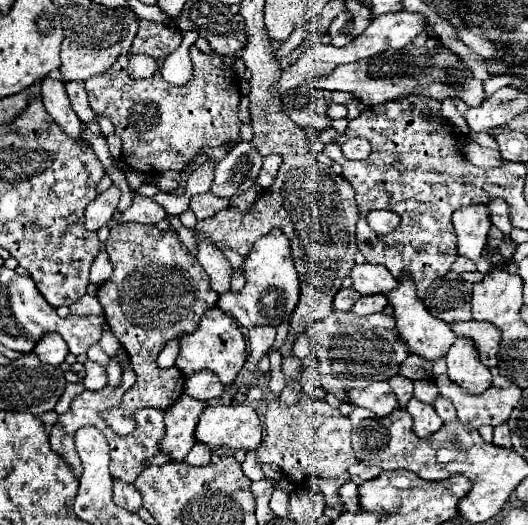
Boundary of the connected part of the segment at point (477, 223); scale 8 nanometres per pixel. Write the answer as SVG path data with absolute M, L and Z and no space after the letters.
M472 205L458 209L452 215L454 233L458 239L458 253L466 255L476 263L477 271L482 274L490 270L491 264L482 257L486 247L486 235L490 229L488 207L486 205Z

